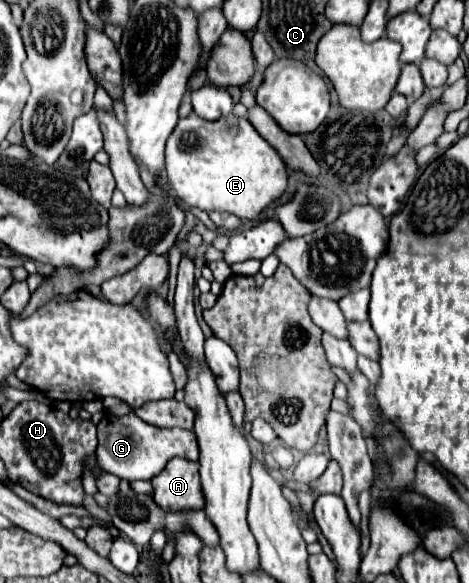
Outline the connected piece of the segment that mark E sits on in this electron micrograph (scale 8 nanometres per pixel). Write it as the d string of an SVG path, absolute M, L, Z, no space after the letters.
M191 114L187 118L179 118L171 138L167 140L165 150L165 176L169 188L189 206L197 206L205 212L217 210L217 212L229 212L243 220L253 220L259 216L259 212L279 198L287 188L287 172L281 156L259 136L259 132L253 128L253 124L247 118L237 118L233 114L223 116L215 122L203 120L197 114Z

